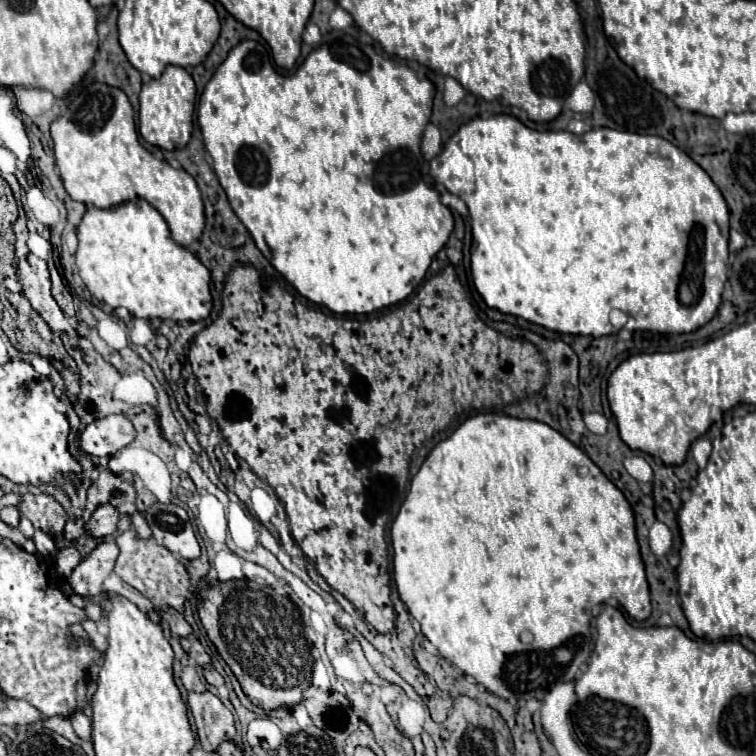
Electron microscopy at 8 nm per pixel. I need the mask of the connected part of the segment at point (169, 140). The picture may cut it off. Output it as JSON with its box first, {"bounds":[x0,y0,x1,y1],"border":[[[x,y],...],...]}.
{"bounds":[139,67,195,151],"border":[[[165,67],[159,79],[151,79],[139,93],[139,133],[141,137],[165,151],[183,149],[191,139],[195,111],[195,83],[183,67]]]}

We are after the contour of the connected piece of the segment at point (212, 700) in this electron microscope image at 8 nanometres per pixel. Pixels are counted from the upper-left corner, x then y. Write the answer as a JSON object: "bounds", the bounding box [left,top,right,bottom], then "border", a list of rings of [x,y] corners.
{"bounds":[187,693,235,751],"border":[[[189,693],[187,703],[195,717],[199,743],[205,751],[217,751],[219,743],[235,737],[233,715],[213,693]]]}

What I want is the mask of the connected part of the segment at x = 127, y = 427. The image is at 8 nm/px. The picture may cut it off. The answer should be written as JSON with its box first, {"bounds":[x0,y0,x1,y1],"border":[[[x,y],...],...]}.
{"bounds":[79,415,135,457],"border":[[[109,415],[93,421],[79,437],[79,447],[95,457],[109,457],[135,439],[135,429],[123,415]]]}

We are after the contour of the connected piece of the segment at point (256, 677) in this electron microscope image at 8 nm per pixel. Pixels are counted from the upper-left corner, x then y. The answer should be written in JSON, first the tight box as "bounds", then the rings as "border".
{"bounds":[197,579,315,711],"border":[[[245,579],[219,581],[215,585],[207,585],[199,591],[199,597],[201,599],[197,603],[197,613],[207,631],[207,637],[213,641],[223,661],[231,667],[249,701],[265,711],[297,705],[303,699],[303,689],[309,687],[311,683],[315,659],[311,657],[311,649],[303,633],[301,613],[295,607],[295,603],[287,595],[279,595],[271,589],[267,591],[251,589]]]}

